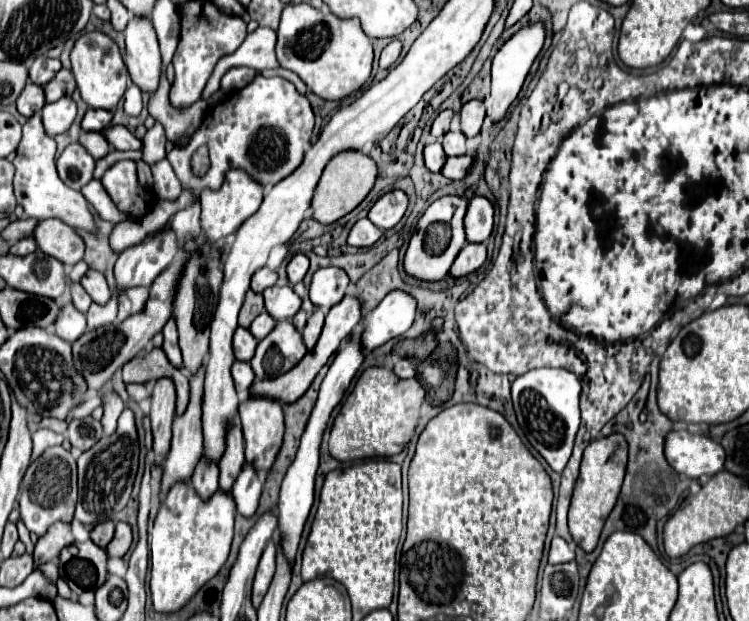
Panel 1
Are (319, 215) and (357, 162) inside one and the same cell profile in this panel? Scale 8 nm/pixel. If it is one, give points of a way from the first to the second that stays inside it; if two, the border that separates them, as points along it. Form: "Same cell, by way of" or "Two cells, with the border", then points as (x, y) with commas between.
Same cell, by way of (339, 187)

